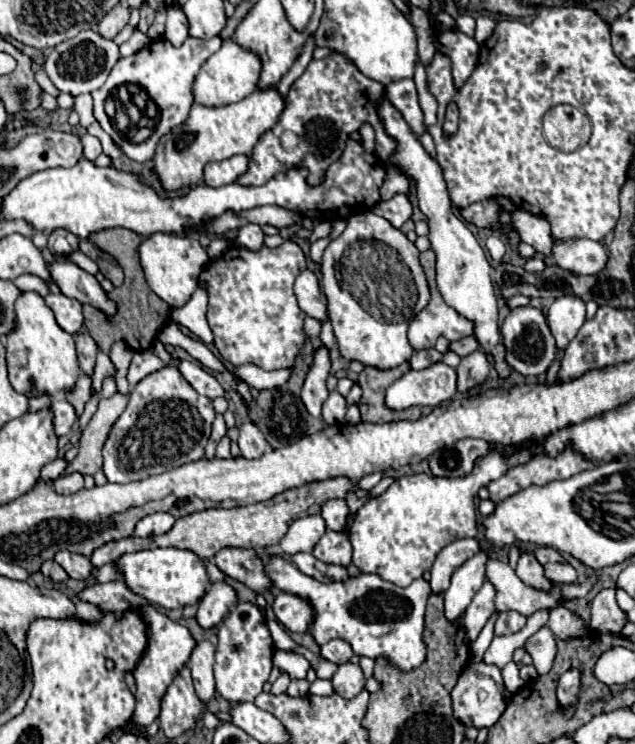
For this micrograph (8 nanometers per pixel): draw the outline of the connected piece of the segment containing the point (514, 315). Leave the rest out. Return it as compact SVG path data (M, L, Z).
M515 307L509 311L501 325L501 337L505 345L505 361L511 369L519 371L525 377L537 377L549 369L555 359L555 339L549 331L547 319L541 309L533 307Z

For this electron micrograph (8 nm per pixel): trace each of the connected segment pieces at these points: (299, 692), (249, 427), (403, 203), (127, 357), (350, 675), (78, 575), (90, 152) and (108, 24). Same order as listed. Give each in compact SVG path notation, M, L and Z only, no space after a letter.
M291 679L287 693L291 697L303 697L305 693L309 693L309 681L307 679Z
M247 421L239 427L239 441L237 443L239 443L241 455L245 459L261 457L269 449L269 443L265 441L263 433L259 431L259 427L253 421Z
M397 193L389 201L381 201L379 205L381 205L381 211L375 211L375 213L385 217L395 229L399 229L411 217L411 203L405 193Z
M115 341L113 347L111 347L111 353L109 353L113 365L115 365L115 371L117 371L117 389L121 393L127 393L129 391L129 383L127 383L127 369L129 369L129 363L131 363L131 357L133 357L133 351L125 345L125 341Z
M347 661L337 667L337 671L331 677L331 683L335 693L339 693L345 699L351 699L365 689L365 675L359 665Z
M59 551L55 555L55 561L67 571L69 577L73 579L85 579L91 575L91 561L79 553L71 553L71 551Z
M83 135L81 137L81 141L83 141L83 147L85 147L85 151L83 151L83 155L87 157L87 159L91 159L91 161L95 161L101 153L103 153L103 149L101 149L101 143L99 143L99 139L97 137L93 137L93 135Z
M119 3L115 5L97 25L97 31L103 35L103 37L109 37L113 39L127 23L129 23L129 17L131 17L131 7L127 7L125 3Z

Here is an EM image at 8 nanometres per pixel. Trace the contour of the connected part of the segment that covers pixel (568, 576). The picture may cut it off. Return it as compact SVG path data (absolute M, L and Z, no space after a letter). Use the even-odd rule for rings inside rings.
M547 563L545 565L545 577L549 581L553 581L555 585L561 585L561 583L575 583L577 579L577 573L571 565L561 565L561 563Z

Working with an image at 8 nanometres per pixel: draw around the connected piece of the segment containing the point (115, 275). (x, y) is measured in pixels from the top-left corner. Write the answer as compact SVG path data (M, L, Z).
M81 239L81 241L79 241L79 251L85 253L87 257L91 257L91 259L99 265L99 271L101 271L115 287L123 285L123 269L121 269L121 265L119 265L109 253L101 251L101 249L99 249L97 245L93 245L89 239Z

